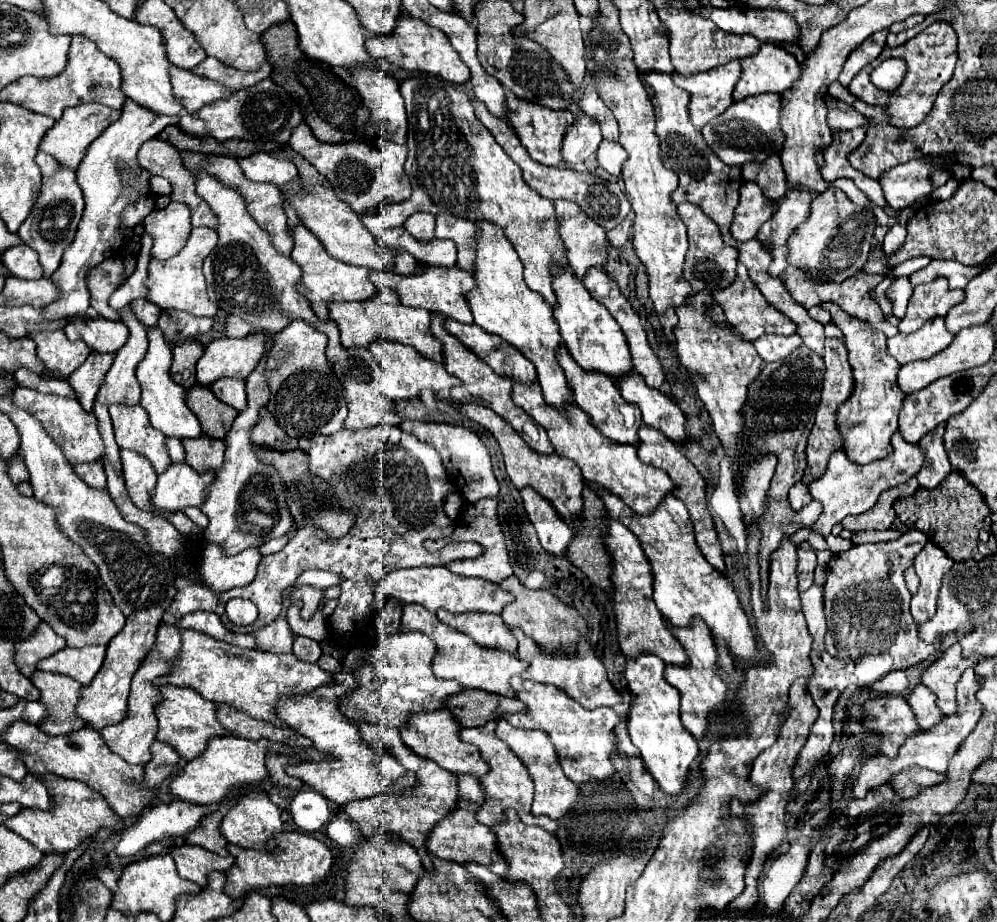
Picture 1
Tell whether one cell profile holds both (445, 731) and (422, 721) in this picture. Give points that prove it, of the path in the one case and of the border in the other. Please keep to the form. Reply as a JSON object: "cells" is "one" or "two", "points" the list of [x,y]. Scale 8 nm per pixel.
{"cells":"one","points":[[433,726]]}

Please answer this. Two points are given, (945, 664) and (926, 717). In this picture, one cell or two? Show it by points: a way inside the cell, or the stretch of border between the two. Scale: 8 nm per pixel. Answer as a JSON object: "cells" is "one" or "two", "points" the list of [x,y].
{"cells":"two","points":[[921,684],[923,684],[924,687],[929,688],[929,690],[931,690],[931,692],[935,694],[936,707],[939,708],[939,710],[944,715]]}

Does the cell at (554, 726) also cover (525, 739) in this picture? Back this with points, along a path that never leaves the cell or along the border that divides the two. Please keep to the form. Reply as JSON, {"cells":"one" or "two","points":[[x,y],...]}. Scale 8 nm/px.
{"cells":"two","points":[[501,718],[517,728],[546,732],[548,741],[552,744],[552,747],[555,747],[556,755],[559,756],[561,767]]}

